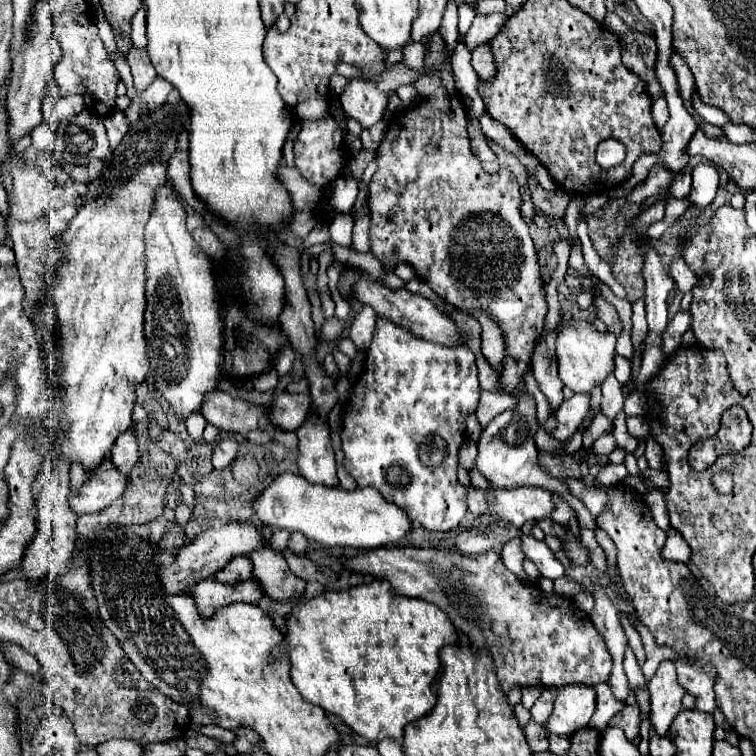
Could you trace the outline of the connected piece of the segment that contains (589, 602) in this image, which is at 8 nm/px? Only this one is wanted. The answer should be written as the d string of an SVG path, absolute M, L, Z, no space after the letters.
M580 592L574 597L576 606L585 614L589 615L594 607L593 595L589 592Z

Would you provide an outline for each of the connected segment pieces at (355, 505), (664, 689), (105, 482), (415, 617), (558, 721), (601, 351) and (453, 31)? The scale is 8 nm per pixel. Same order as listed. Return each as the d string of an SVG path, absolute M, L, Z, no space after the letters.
M283 472L279 474L259 496L253 498L251 502L253 516L261 524L285 528L291 532L301 532L311 540L317 540L323 546L351 546L351 548L377 548L377 546L387 546L387 544L399 544L403 536L409 532L411 522L399 506L393 502L387 502L381 498L381 494L373 488L355 488L355 490L343 490L341 486L325 486L325 484L311 484L305 478Z
M665 660L659 664L655 676L649 682L651 692L651 724L655 732L665 736L677 712L681 712L685 688L677 682L675 660Z
M111 460L101 462L95 476L87 476L77 494L69 496L69 506L75 514L101 512L117 500L127 486L127 478L115 468Z
M375 580L297 602L285 622L281 646L275 646L269 656L277 658L279 654L287 654L291 680L305 702L335 714L359 736L379 742L387 736L401 740L403 728L435 706L437 698L431 692L431 684L440 671L439 650L453 642L457 642L455 628L443 610L417 598L399 596L389 582Z
M565 686L565 690L559 690L547 728L563 736L585 728L595 712L595 700L597 694L591 686Z
M573 320L565 326L557 336L557 362L559 362L559 378L565 386L569 386L575 394L591 396L597 384L603 384L605 378L615 370L615 334L597 332L585 320Z
M455 2L447 4L447 10L445 10L445 16L441 22L441 32L443 32L443 38L445 38L445 42L449 46L449 54L451 54L455 40L457 40L457 6L455 6Z

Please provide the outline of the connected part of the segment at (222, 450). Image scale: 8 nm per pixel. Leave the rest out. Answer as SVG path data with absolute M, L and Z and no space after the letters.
M223 436L213 450L213 468L223 470L227 468L237 456L237 440L233 436Z

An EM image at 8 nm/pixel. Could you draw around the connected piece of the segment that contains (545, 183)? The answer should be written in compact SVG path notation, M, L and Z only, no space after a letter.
M535 166L535 170L533 170L533 176L535 176L535 180L539 182L539 186L541 188L545 188L545 190L557 190L557 182L553 182L553 178L551 178L551 174L545 170L545 166Z

